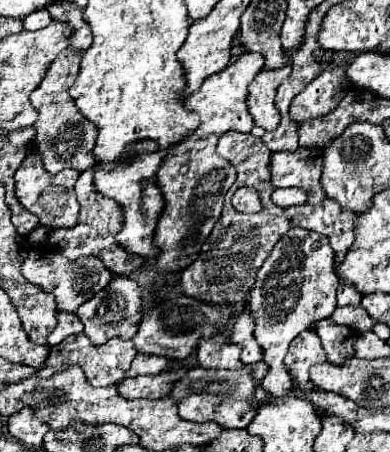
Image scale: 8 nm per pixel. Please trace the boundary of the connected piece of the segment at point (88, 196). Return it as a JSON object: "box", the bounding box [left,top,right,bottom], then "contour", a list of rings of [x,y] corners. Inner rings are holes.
{"box":[47,170,145,276],"contour":[[[85,170],[79,176],[79,180],[75,184],[75,194],[77,194],[77,200],[81,204],[77,226],[75,228],[55,228],[55,230],[51,230],[49,236],[47,236],[47,248],[55,254],[61,254],[61,256],[69,258],[69,260],[77,260],[81,256],[97,256],[105,262],[105,266],[111,272],[123,274],[123,276],[139,270],[145,264],[145,260],[141,260],[139,256],[129,254],[127,250],[123,250],[115,242],[115,236],[123,226],[121,208],[117,206],[115,200],[109,200],[109,198],[95,192],[95,188],[93,188],[93,170]]]}

